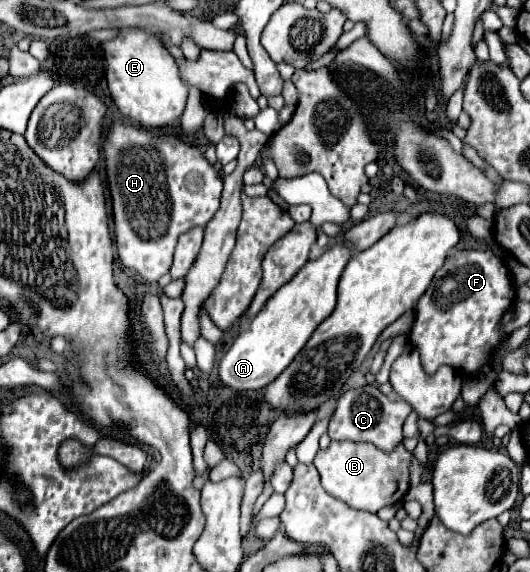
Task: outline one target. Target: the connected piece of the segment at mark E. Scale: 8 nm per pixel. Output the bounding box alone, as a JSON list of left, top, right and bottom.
[101,28,187,128]

